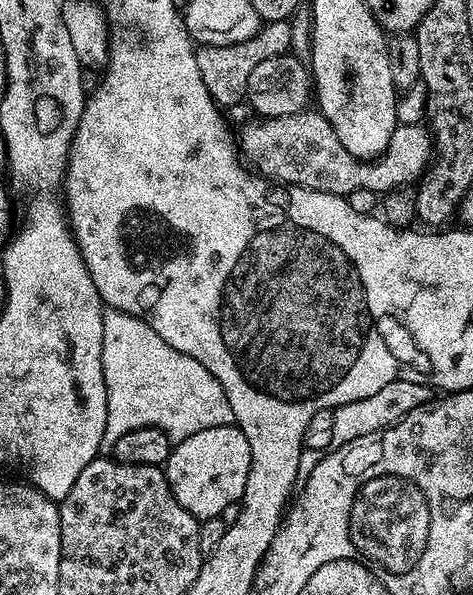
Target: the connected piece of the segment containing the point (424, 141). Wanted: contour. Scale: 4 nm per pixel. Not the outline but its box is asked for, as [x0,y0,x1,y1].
[238,110,434,198]

